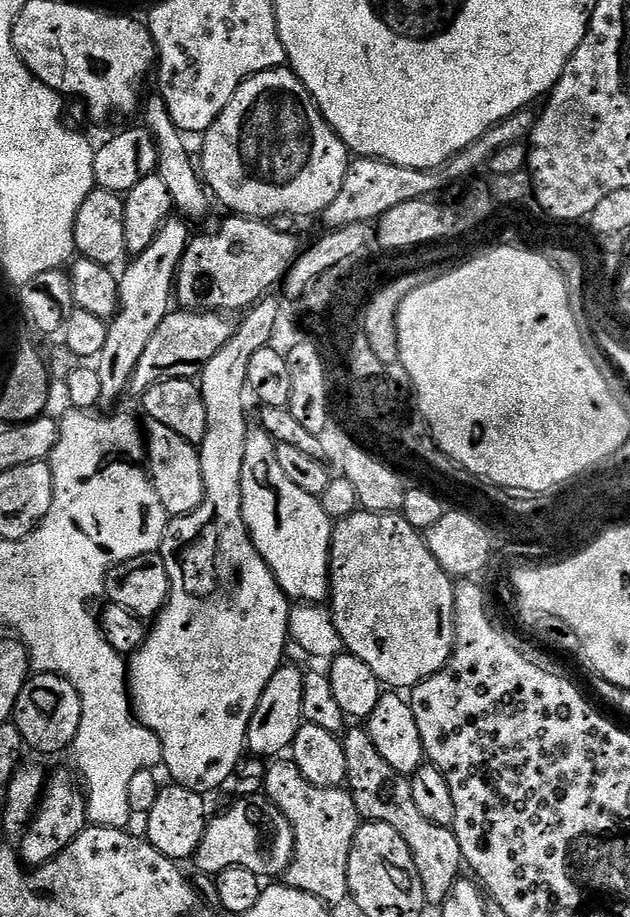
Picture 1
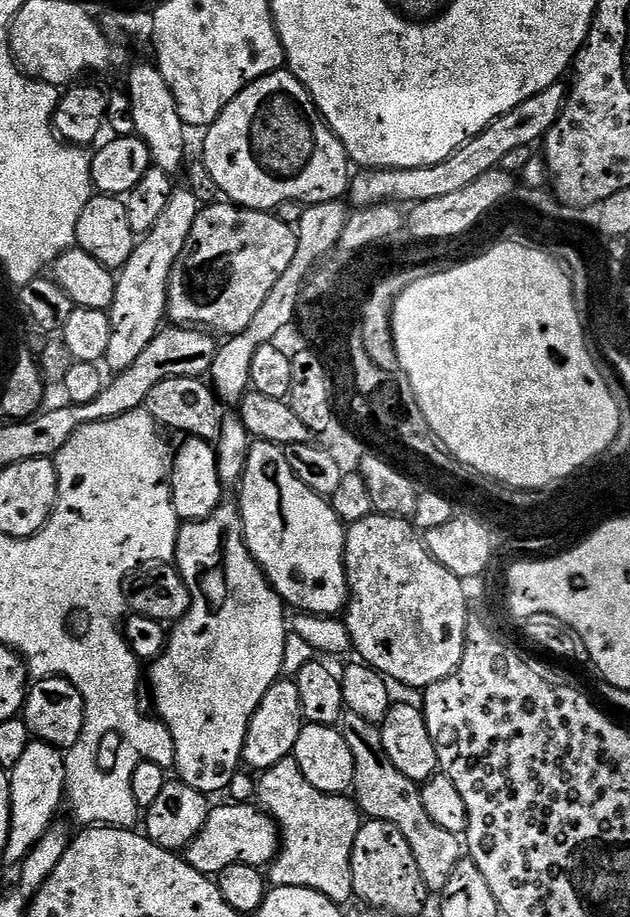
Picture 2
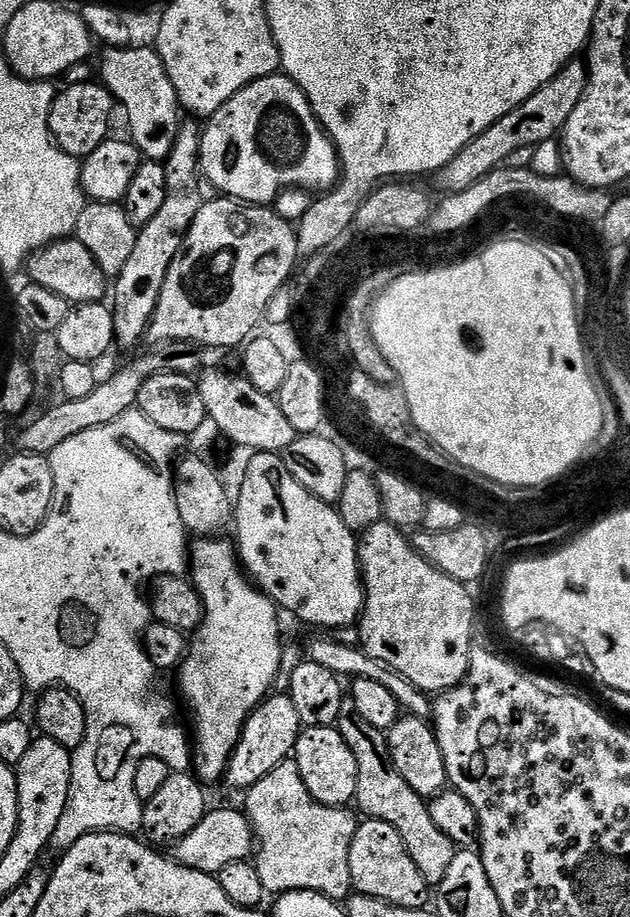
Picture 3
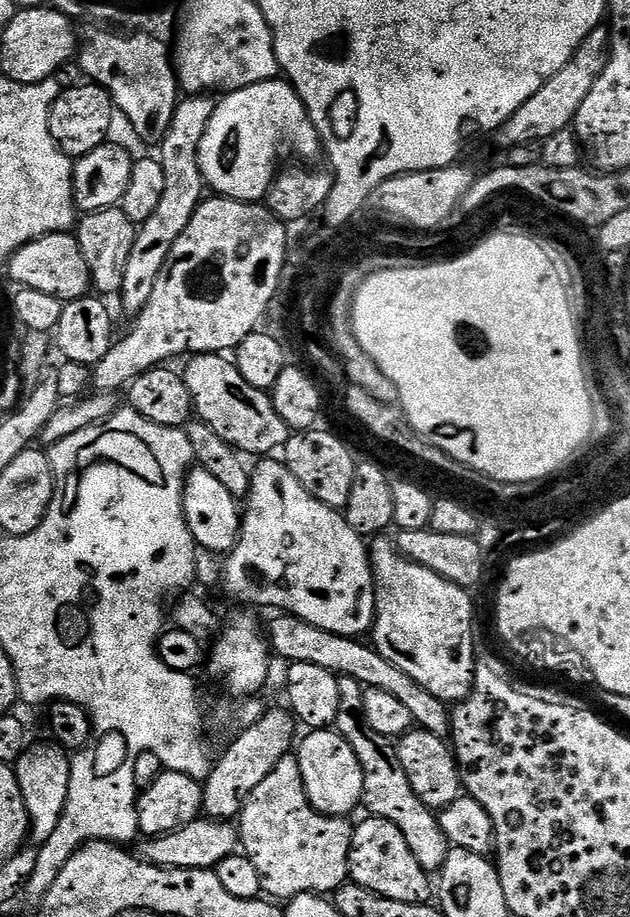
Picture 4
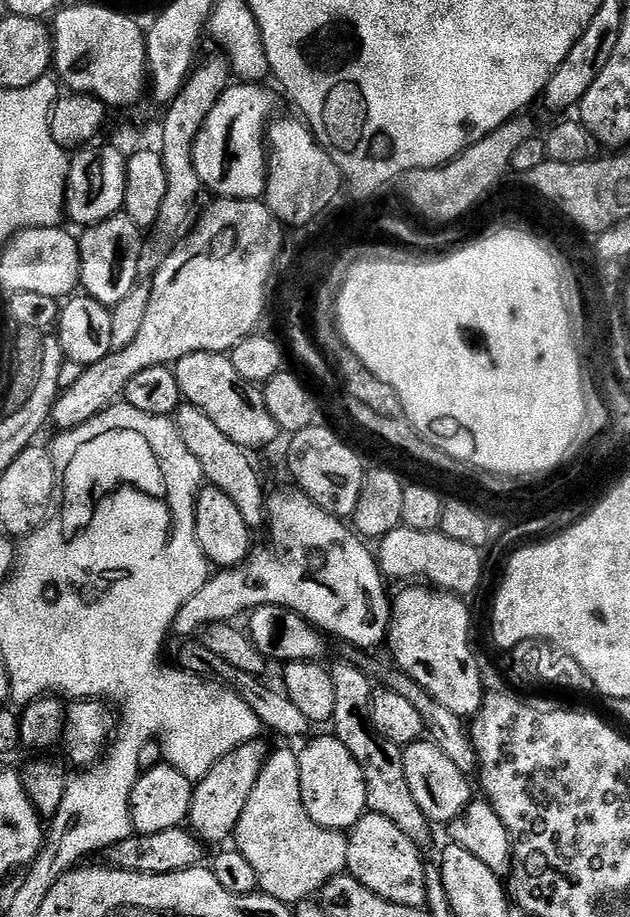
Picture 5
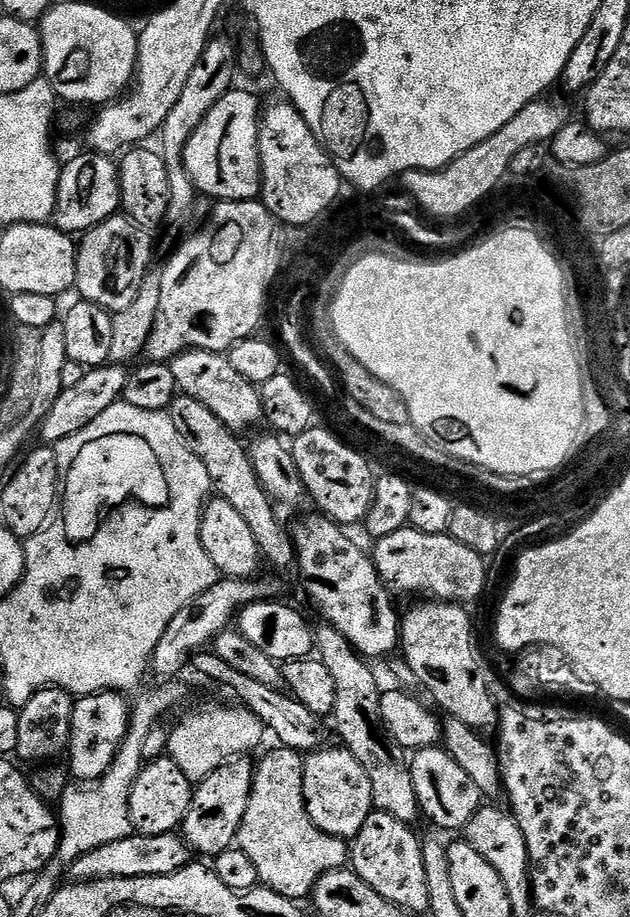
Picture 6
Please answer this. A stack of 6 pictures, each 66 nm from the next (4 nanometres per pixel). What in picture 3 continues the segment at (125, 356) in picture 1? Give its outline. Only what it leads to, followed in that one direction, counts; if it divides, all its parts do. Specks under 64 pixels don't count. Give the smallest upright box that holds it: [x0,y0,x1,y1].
[110,123,202,348]

